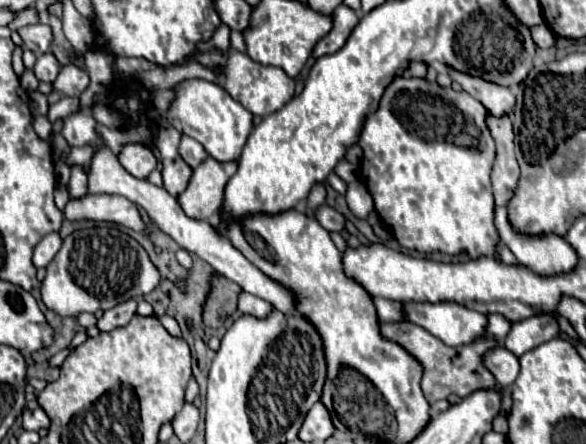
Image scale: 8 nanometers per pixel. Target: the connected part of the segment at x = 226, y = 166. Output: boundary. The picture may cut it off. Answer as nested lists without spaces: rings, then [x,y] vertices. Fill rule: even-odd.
[[[214,157],[204,159],[192,171],[186,191],[178,197],[184,213],[188,217],[206,219],[214,223],[224,203],[224,187],[228,179],[236,173],[236,169],[238,169],[236,161],[220,163]]]

